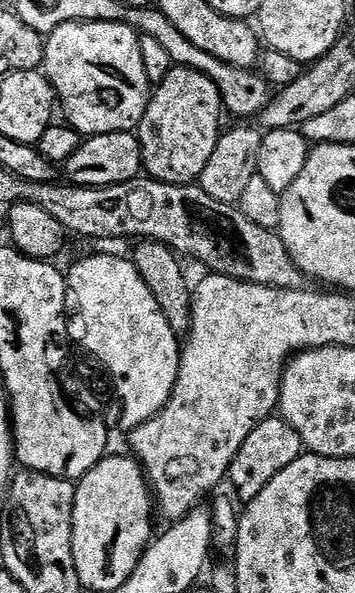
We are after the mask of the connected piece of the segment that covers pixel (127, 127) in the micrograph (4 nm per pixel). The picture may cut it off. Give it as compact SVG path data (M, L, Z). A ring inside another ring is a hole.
M72 21L60 25L45 41L43 73L55 90L60 108L65 108L64 120L86 138L136 130L149 106L151 82L143 67L141 37L121 21Z

